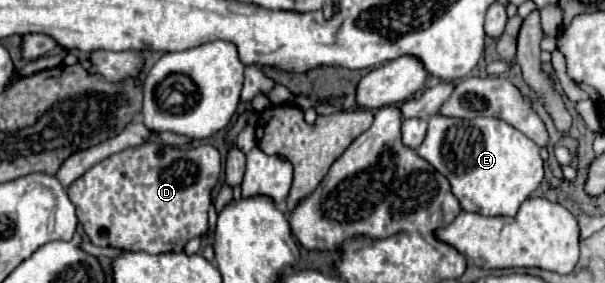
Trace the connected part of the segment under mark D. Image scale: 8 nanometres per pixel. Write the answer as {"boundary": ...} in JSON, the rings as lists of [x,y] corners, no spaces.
{"boundary":[[[148,141],[96,163],[70,185],[68,197],[76,205],[78,219],[94,245],[144,253],[178,253],[190,239],[206,233],[210,193],[220,171],[222,159],[212,145],[180,149]]]}

